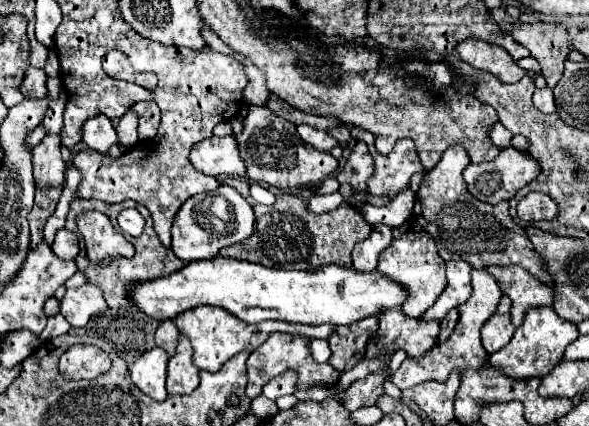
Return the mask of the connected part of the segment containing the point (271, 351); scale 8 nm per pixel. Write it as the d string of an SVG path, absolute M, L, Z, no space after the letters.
M275 332L267 338L267 342L263 342L255 352L249 354L247 358L247 374L249 374L249 384L247 384L247 396L255 398L261 394L261 388L275 376L287 372L287 370L295 370L297 372L297 388L299 390L307 390L313 386L333 386L339 380L339 372L335 372L335 368L331 368L331 364L317 364L311 356L311 350L307 348L307 344L311 342L311 338L307 336L293 336L293 334L285 334L285 332Z

